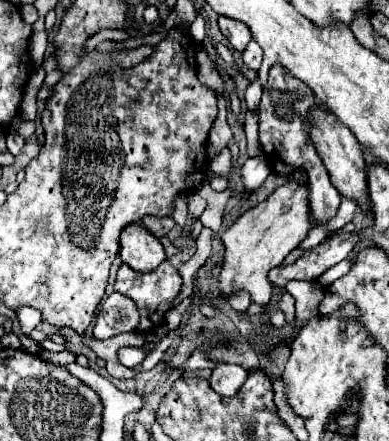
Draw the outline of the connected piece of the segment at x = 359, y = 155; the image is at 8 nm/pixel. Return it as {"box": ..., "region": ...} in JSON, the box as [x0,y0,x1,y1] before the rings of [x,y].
{"box":[312,107,370,213],"region":[[[316,107],[312,111],[312,141],[316,141],[316,149],[330,173],[332,185],[342,193],[342,197],[352,199],[364,213],[370,211],[370,197],[368,197],[368,181],[366,181],[366,165],[364,165],[364,151],[358,145],[356,137],[352,137],[352,131],[338,121],[334,113],[330,113],[326,107]]]}

